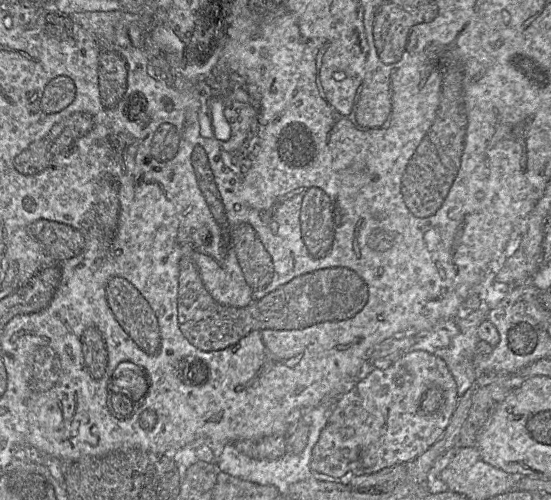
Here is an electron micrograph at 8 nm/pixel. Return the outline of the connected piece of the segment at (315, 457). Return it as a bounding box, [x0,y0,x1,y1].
[310,351,458,481]

